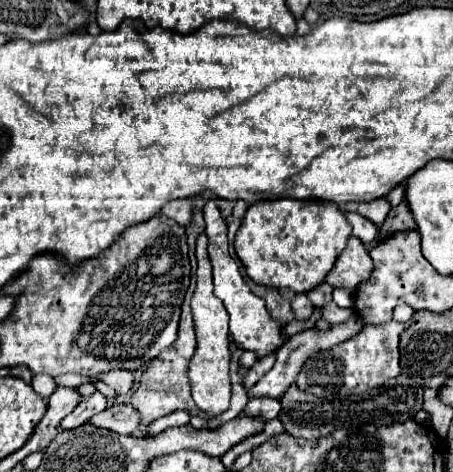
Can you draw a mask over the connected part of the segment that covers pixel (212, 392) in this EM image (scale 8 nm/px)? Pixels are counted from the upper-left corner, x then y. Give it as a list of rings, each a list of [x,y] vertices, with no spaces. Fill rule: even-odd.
[[[205,234],[197,238],[197,290],[191,300],[195,334],[197,334],[197,352],[189,364],[189,380],[195,404],[207,412],[209,416],[219,416],[229,410],[231,404],[231,380],[229,380],[229,364],[231,364],[231,350],[229,350],[229,314],[219,298],[213,296],[213,272],[211,262],[205,252]]]

